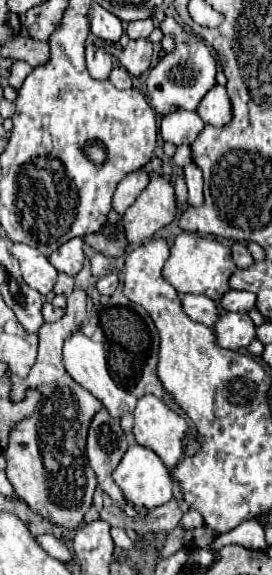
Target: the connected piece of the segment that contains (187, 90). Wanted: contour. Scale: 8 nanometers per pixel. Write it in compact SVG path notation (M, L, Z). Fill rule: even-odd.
M166 17L160 23L160 29L174 37L174 51L166 53L156 67L150 69L146 77L146 87L150 95L150 105L156 109L160 115L168 115L170 111L176 109L186 109L186 111L196 111L204 95L216 85L216 59L206 47L202 39L198 39L194 33L188 33L180 23L176 23L172 17Z

